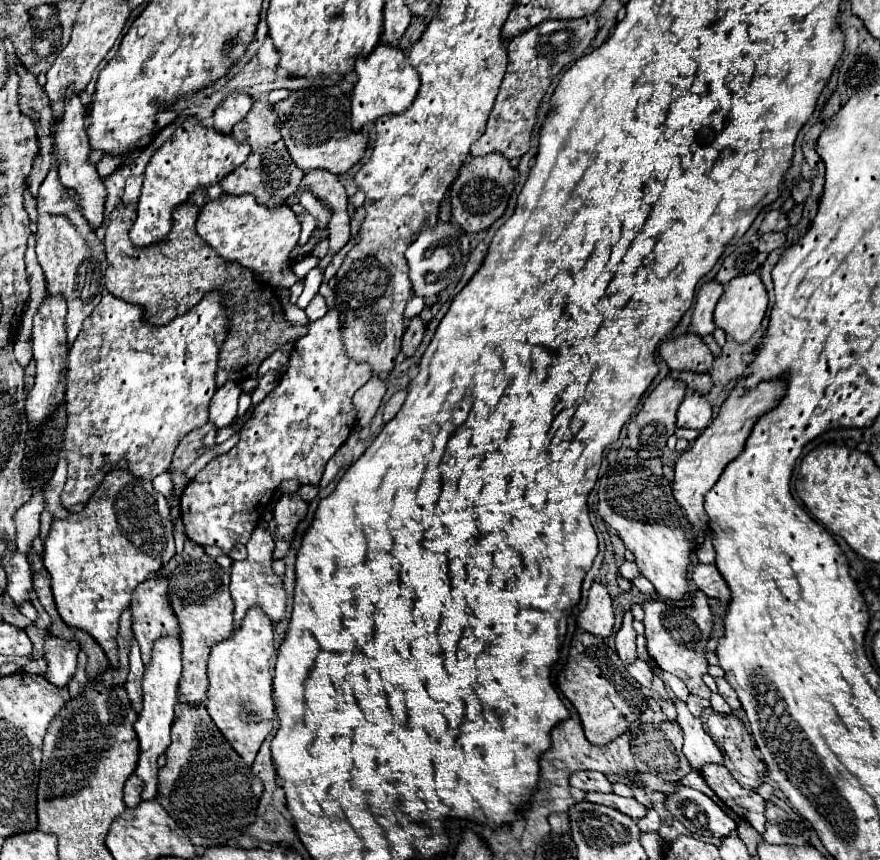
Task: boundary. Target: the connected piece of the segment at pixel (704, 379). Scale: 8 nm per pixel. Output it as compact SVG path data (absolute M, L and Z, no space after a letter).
M680 373L680 379L686 383L686 387L694 393L706 395L714 387L714 381L708 373Z

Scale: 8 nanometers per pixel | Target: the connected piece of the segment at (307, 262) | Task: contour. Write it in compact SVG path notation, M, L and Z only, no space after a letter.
M308 255L302 261L296 262L292 266L292 270L294 271L295 275L298 278L305 278L307 272L309 272L311 269L317 266L318 263L319 263L319 258L313 255Z

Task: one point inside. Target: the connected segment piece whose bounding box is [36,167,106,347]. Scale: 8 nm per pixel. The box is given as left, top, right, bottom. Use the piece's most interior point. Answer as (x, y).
(73, 260)

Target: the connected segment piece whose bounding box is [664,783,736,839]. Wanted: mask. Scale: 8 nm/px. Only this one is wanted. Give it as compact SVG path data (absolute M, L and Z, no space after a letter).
M676 783L674 793L666 793L668 813L678 819L692 835L726 837L736 829L736 823L704 793Z

